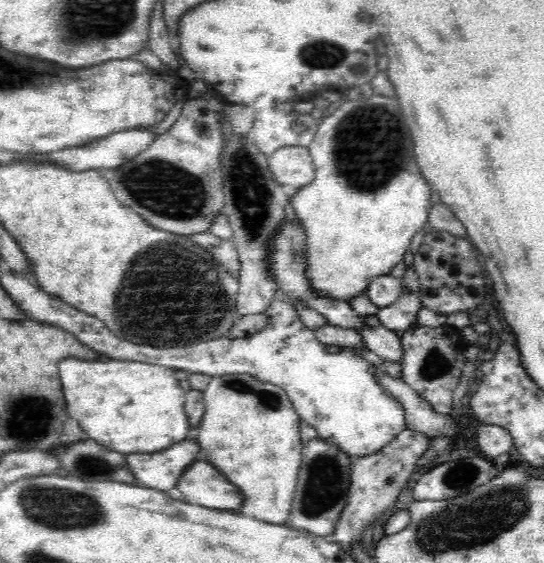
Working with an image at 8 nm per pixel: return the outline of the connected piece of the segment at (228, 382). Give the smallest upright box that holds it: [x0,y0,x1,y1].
[192,374,303,525]

